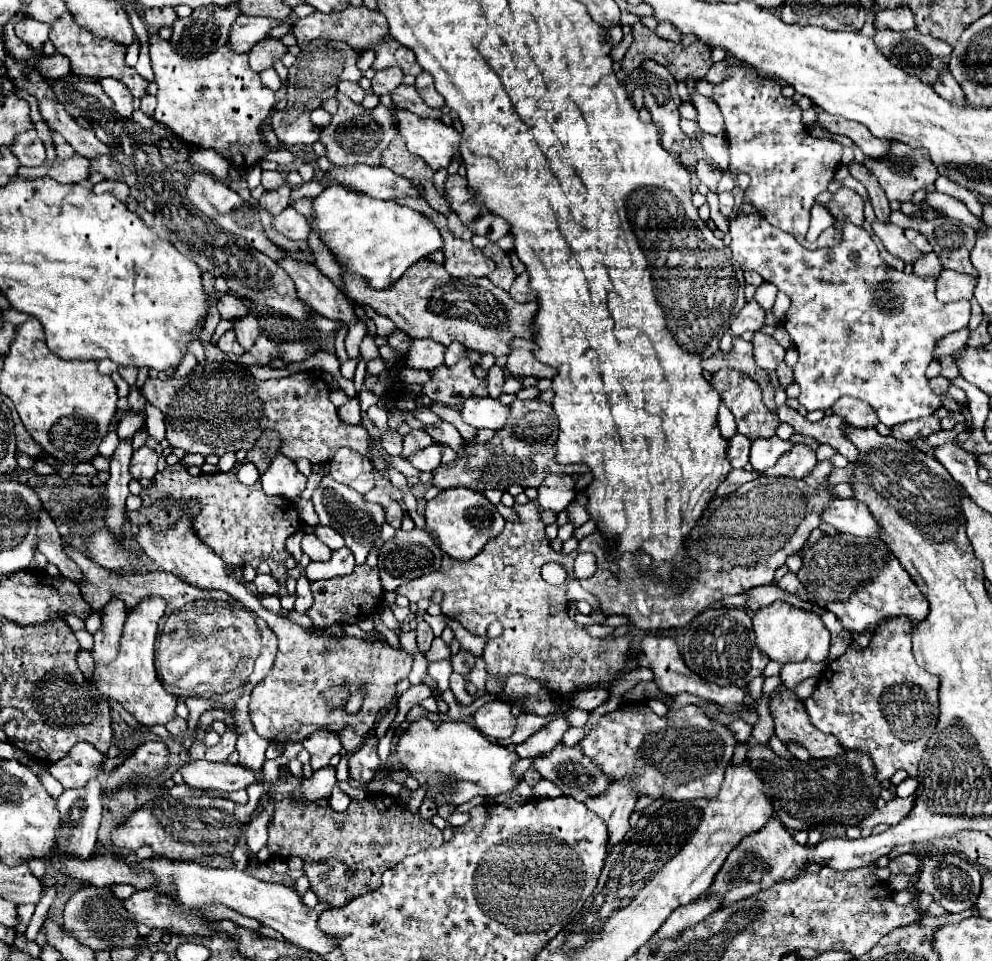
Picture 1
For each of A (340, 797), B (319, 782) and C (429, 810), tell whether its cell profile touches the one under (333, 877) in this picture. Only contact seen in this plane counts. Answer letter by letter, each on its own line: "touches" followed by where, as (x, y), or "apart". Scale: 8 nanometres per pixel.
A: touches (340, 811)
B: touches (301, 802)
C: touches (422, 817)

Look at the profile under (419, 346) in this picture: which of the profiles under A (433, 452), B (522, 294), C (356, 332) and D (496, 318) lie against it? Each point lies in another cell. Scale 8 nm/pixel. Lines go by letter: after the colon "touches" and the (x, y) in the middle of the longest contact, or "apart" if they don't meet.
A: apart
B: apart
C: apart
D: touches (430, 340)

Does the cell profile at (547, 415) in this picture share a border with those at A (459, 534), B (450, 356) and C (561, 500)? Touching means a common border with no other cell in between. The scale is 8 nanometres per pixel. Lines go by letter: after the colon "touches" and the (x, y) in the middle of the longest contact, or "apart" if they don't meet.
A: touches (464, 486)
B: apart
C: touches (552, 474)

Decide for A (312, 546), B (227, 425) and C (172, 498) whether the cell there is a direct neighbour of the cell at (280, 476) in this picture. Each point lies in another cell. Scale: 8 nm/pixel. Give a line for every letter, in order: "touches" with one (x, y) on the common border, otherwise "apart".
A: apart
B: touches (287, 456)
C: touches (273, 495)

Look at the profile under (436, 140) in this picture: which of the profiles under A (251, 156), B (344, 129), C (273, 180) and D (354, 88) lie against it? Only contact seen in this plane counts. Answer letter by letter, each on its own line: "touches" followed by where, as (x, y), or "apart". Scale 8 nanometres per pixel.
A: apart
B: touches (394, 122)
C: apart
D: apart

